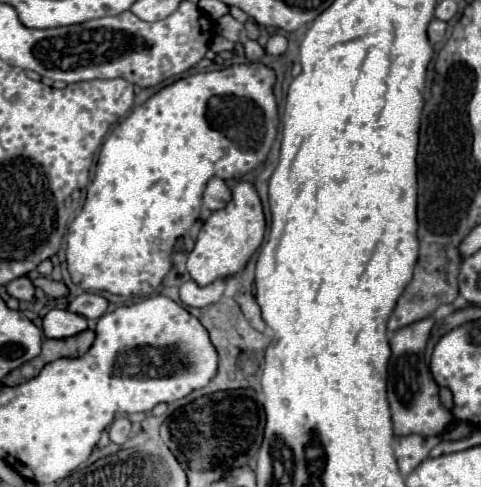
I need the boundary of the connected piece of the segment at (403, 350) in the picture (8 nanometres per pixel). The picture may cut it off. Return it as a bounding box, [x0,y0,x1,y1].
[387,318,453,436]

